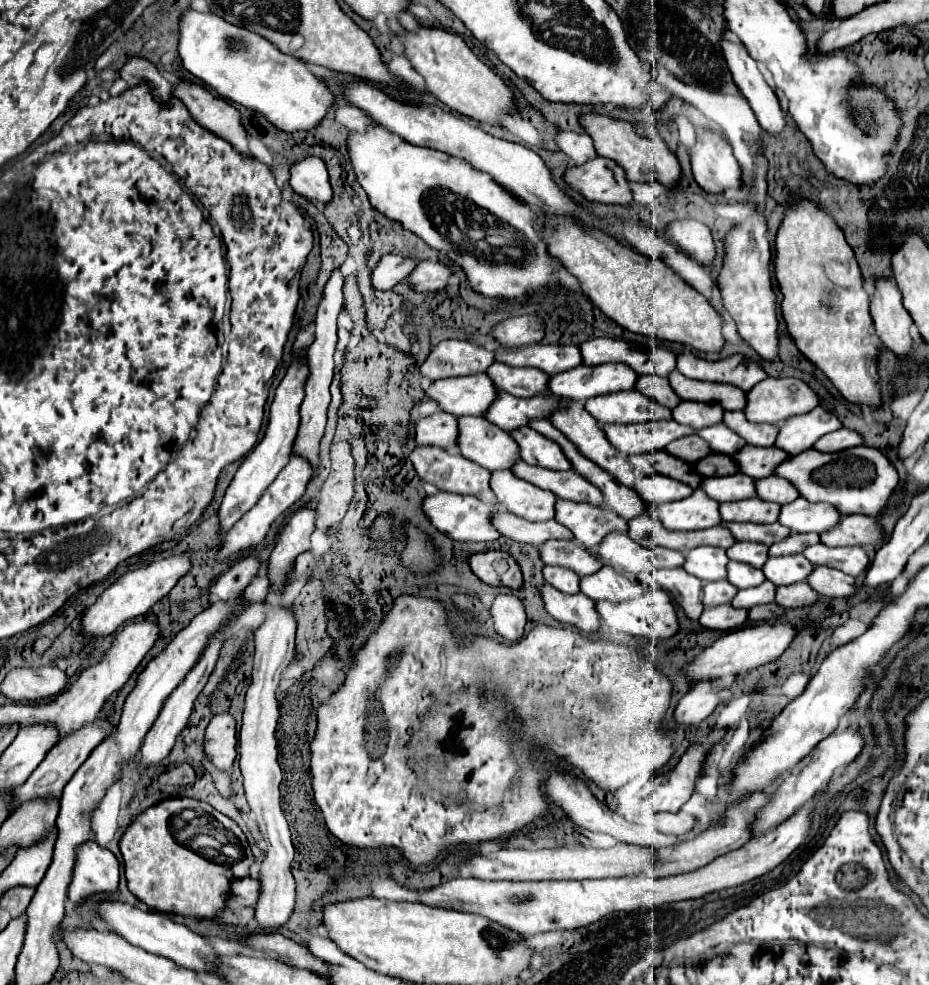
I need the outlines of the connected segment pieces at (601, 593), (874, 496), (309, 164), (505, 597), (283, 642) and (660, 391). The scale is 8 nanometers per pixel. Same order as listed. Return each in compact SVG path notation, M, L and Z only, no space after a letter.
M604 566L600 572L580 578L580 592L584 592L588 598L596 602L598 600L624 602L628 598L638 598L642 594L642 586L630 582L612 566Z
M866 444L834 454L804 450L802 454L778 464L774 474L786 478L808 502L832 504L840 514L876 516L884 510L890 500L890 494L898 486L898 474L888 462L888 458L880 450L870 448Z
M314 156L294 164L290 186L294 188L294 192L298 192L310 202L316 200L320 204L328 204L334 198L332 186L328 182L326 166L320 158L314 158Z
M498 594L490 612L494 618L494 628L504 640L516 642L522 636L526 612L520 598L516 598L514 594Z
M268 610L264 624L254 632L256 652L254 652L254 672L252 684L246 692L246 706L244 706L244 720L240 728L240 770L244 776L244 790L248 798L250 810L256 814L258 828L266 842L266 858L260 868L262 880L262 894L256 906L254 920L260 930L272 932L284 926L294 910L294 876L290 872L290 864L294 858L294 846L290 842L288 822L280 808L280 782L282 770L278 766L278 750L276 750L276 720L278 720L278 702L276 702L276 688L280 684L280 672L292 662L294 658L294 634L296 634L296 620L292 614L284 610Z
M646 374L638 376L636 390L646 394L648 398L660 402L666 408L672 408L672 406L676 406L680 402L680 398L672 392L672 388L668 384L668 378L664 378L664 376L656 376L656 374L652 374L652 376L646 376Z

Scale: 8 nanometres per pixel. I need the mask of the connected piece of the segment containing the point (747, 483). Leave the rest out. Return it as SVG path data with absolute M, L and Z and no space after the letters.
M732 474L732 476L712 476L700 482L700 490L704 490L716 502L736 502L746 500L756 494L754 478L746 478L746 474Z

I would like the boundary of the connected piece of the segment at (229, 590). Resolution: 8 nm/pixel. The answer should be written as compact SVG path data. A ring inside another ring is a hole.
M242 558L234 566L230 566L228 572L224 572L210 588L210 594L218 600L240 600L242 590L248 586L248 582L258 574L260 562L258 558Z

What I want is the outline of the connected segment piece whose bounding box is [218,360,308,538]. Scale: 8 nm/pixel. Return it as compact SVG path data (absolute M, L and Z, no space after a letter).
M292 360L292 366L288 368L286 376L278 384L274 402L270 406L270 422L268 422L266 434L260 440L260 444L246 456L242 466L238 468L234 480L230 482L230 486L224 494L224 500L220 504L220 510L218 510L218 518L220 518L220 532L218 534L220 534L220 538L260 500L260 496L276 480L278 472L288 464L290 454L292 454L292 444L294 444L294 438L296 438L296 432L298 432L298 422L300 422L298 408L300 408L300 402L304 398L306 374L308 374L306 364L298 364L296 360Z

